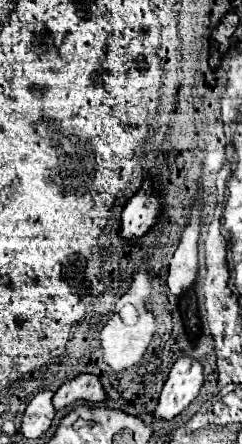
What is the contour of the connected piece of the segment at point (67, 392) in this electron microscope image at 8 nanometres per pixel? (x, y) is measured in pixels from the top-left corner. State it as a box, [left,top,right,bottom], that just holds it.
[54,374,106,410]

